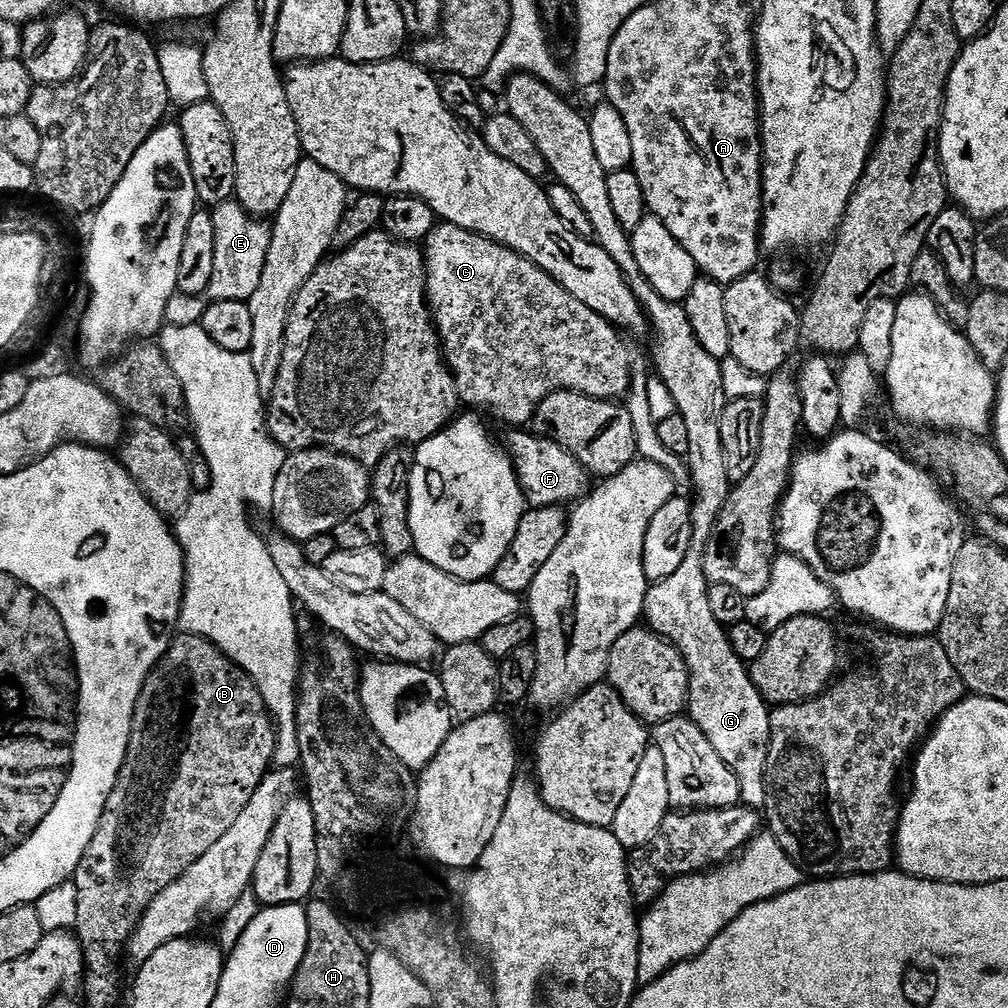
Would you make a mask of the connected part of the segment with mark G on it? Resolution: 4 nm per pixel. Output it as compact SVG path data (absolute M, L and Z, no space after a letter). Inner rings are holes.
M518 75L513 76L508 82L507 88L502 93L502 99L508 103L506 108L507 115L513 116L518 122L522 122L522 126L526 129L526 134L530 134L530 138L534 138L534 146L538 146L538 150L542 150L542 158L548 164L548 172L551 173L559 184L566 186L566 190L570 190L570 194L574 194L574 198L578 198L578 206L582 206L582 210L586 210L586 214L590 217L590 222L594 226L594 242L598 246L602 246L602 250L606 250L606 254L610 254L610 258L614 258L614 262L618 262L618 270L622 270L622 274L626 278L626 282L630 286L630 290L634 292L638 298L638 302L643 304L644 313L648 316L648 323L650 325L651 335L656 335L656 345L652 348L652 354L650 353L651 363L654 365L654 372L662 382L666 384L666 388L670 390L670 394L673 395L674 402L676 403L676 411L684 421L686 421L686 427L690 430L690 450L686 457L688 464L690 478L692 479L691 491L696 492L696 501L691 501L690 507L692 509L692 537L690 538L690 550L686 550L686 558L682 560L682 566L678 566L678 570L674 574L670 574L670 578L665 580L657 580L649 587L648 593L646 594L646 602L644 603L644 615L643 619L646 621L647 627L651 631L655 632L657 636L661 636L662 639L667 640L669 644L673 644L678 651L682 654L682 658L686 662L688 667L688 703L686 705L687 715L696 723L698 730L702 730L702 734L706 734L706 738L710 742L710 746L714 746L714 750L718 750L718 758L722 758L722 762L726 762L726 766L730 766L730 770L733 774L740 779L740 798L745 808L755 808L757 810L763 809L768 802L768 747L770 746L770 705L767 700L764 699L764 695L756 689L754 682L752 681L752 673L749 665L745 664L743 660L738 658L738 654L734 654L734 650L730 646L728 641L728 634L718 622L714 622L714 613L710 611L710 598L708 597L708 589L710 587L706 574L704 573L704 551L706 546L710 542L710 534L714 534L714 526L718 522L718 514L722 514L722 506L726 506L728 501L728 495L732 493L733 484L730 482L730 478L726 474L726 454L722 450L722 410L728 404L727 394L723 392L722 382L722 370L720 369L721 361L716 360L710 354L706 354L706 350L702 350L702 346L698 346L698 338L694 338L694 330L690 330L690 318L686 318L686 310L684 309L683 303L667 300L662 298L662 294L658 294L658 290L654 290L654 286L650 286L650 282L646 282L646 278L642 274L642 270L638 270L638 258L634 258L634 250L632 249L632 238L629 232L622 230L622 225L618 223L618 217L614 214L614 209L610 206L610 194L606 190L606 178L608 173L602 170L602 166L598 163L598 158L594 154L594 141L590 139L590 130L588 129L587 119L582 115L579 116L566 101L560 97L561 93L557 89L552 88L548 84L544 84L536 76Z

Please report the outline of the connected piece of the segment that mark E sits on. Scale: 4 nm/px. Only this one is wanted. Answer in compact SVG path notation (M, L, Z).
M235 199L215 205L211 209L211 214L214 218L214 234L216 235L214 278L203 296L179 294L172 296L164 315L168 324L183 328L191 324L199 324L211 301L242 300L246 302L252 297L254 290L258 290L258 282L262 282L262 270L272 241L271 227L263 219L249 216L247 210Z

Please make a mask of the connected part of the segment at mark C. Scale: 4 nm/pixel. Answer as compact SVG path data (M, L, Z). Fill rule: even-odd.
M447 222L437 223L436 228L428 239L423 241L422 251L424 253L424 270L426 273L426 299L430 309L431 319L436 325L436 335L442 341L442 356L449 368L452 369L452 376L456 380L456 389L461 401L469 404L469 409L479 410L481 413L489 412L496 420L501 420L508 426L524 426L533 419L536 414L536 406L550 394L555 392L580 392L583 396L592 396L595 400L619 401L628 394L628 387L631 385L631 362L632 356L624 345L625 337L606 318L594 314L590 306L582 306L574 294L570 294L550 274L543 272L534 262L530 262L525 256L518 255L504 244L494 242L485 236L479 236L477 232L466 230L462 226L454 226Z

